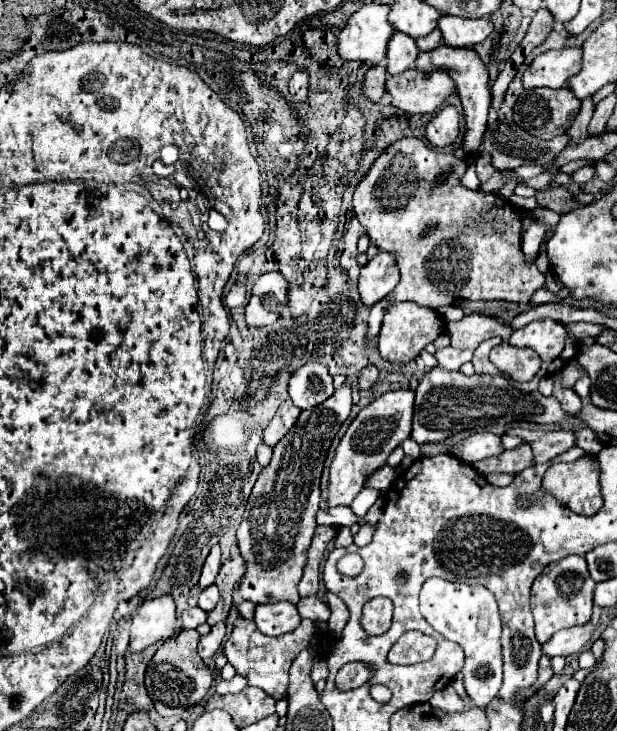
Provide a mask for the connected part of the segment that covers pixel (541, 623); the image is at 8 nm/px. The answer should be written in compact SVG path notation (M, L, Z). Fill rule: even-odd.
M571 555L543 569L543 573L535 579L531 589L531 611L535 617L537 641L545 643L553 633L561 629L589 623L593 613L593 589L595 589L595 581L587 571L585 557Z

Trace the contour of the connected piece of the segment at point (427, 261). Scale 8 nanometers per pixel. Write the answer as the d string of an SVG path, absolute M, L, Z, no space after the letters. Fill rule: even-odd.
M401 137L391 143L371 165L367 175L359 181L353 197L353 209L371 237L371 241L381 251L391 251L397 257L397 265L401 269L399 285L383 297L379 303L371 307L369 315L369 341L373 343L379 335L381 321L389 305L399 301L415 301L423 307L437 309L443 305L453 305L459 299L467 301L513 301L513 303L527 303L531 295L545 285L545 274L535 265L525 263L525 255L521 253L521 221L517 207L509 205L499 195L485 195L481 191L465 189L459 179L465 173L465 163L457 159L453 153L443 153L429 149L417 137ZM453 167L453 173L433 189L433 181L441 175L443 169ZM431 221L437 221L435 231L431 235L419 235L423 227Z

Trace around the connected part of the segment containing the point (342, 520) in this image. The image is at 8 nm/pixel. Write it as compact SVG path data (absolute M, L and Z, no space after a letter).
M329 507L329 509L319 509L317 511L317 523L319 525L345 525L345 527L351 527L357 523L357 517L355 513L349 509L349 507Z

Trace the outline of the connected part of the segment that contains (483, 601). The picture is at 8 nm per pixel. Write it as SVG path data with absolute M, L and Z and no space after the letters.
M429 579L429 583L421 589L421 613L435 631L463 647L465 665L461 673L465 691L477 707L489 705L489 701L497 695L501 687L503 675L503 657L499 643L501 619L495 597L481 585L469 586L443 579Z

